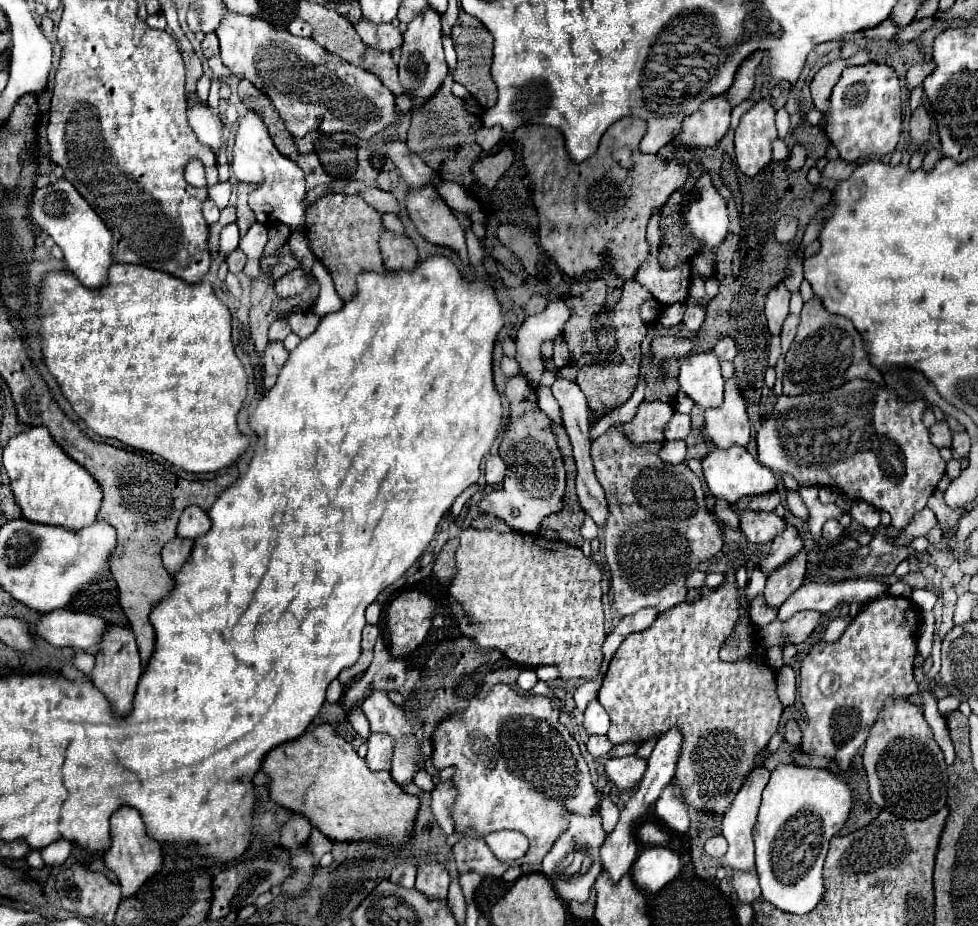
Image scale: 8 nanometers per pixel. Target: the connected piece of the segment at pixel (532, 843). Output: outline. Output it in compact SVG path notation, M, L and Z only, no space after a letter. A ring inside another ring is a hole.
M505 684L493 686L485 696L473 696L469 700L469 708L463 712L455 712L441 720L433 732L433 766L443 770L447 766L455 768L451 782L455 786L455 802L451 810L451 818L455 822L457 844L453 846L453 858L457 862L457 870L477 872L481 876L501 876L511 866L535 864L541 862L549 852L553 842L561 832L565 832L567 822L561 818L563 812L591 814L591 810L599 808L601 798L591 782L591 774L587 762L583 760L575 738L569 730L559 722L559 712L549 704L545 696L525 698ZM467 830L475 830L477 836L469 836ZM495 830L519 830L529 840L529 850L523 858L501 862L489 850L485 836Z

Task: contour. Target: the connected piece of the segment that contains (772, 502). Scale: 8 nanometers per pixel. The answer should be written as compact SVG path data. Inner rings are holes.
M773 490L773 494L759 494L759 496L749 496L749 498L741 498L737 502L739 510L765 510L771 512L773 508L777 508L781 504L781 496L777 490Z

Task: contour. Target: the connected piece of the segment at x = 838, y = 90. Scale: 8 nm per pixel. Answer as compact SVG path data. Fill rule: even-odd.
M877 62L845 68L829 96L823 130L847 162L857 162L871 154L891 154L901 136L901 90L895 70Z

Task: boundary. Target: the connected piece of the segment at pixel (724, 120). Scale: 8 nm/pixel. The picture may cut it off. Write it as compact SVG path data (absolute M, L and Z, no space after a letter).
M727 94L707 98L699 110L689 114L689 118L683 118L683 130L671 142L675 152L685 150L691 158L697 158L697 152L711 152L727 134L729 118L731 102Z

